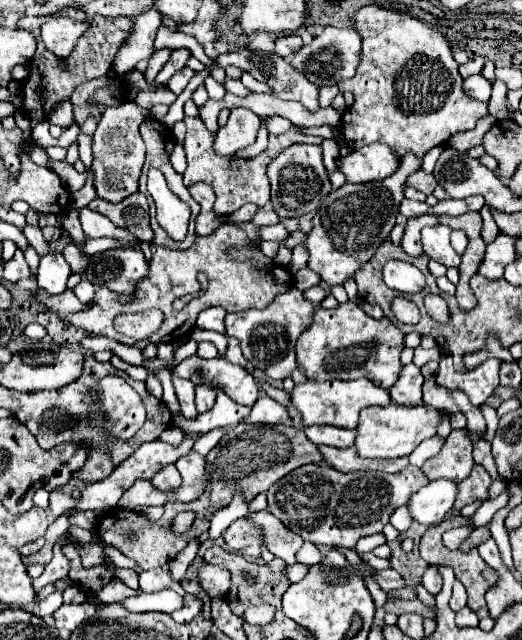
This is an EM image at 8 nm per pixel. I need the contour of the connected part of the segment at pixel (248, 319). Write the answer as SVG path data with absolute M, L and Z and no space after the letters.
M290 288L282 296L276 296L268 308L262 310L246 310L226 314L226 336L236 338L240 342L244 358L252 368L264 370L272 380L284 380L296 368L294 346L298 336L310 326L310 318L314 314L314 304L308 302L298 288Z

